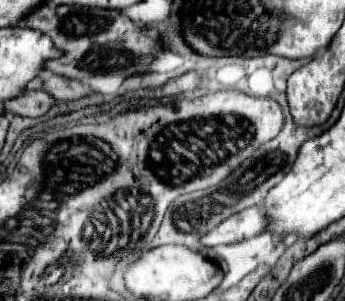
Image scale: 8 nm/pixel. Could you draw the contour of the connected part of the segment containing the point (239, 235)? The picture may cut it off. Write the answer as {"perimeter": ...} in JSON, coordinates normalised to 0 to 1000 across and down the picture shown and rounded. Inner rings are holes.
{"perimeter":[[[730,684],[638,738],[626,757],[614,757],[614,771],[597,771],[580,791],[580,811],[614,824],[632,811],[678,811],[678,804],[725,797],[748,784],[765,764],[765,751],[771,751],[771,731],[765,731],[754,684]]]}

